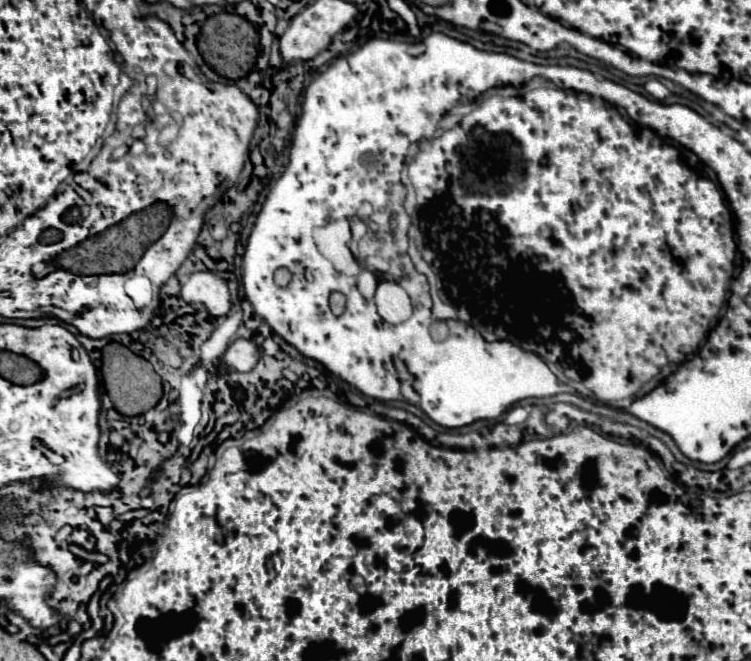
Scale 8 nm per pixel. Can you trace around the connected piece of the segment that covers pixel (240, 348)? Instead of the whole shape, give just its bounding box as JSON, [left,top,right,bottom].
[224,338,260,372]

